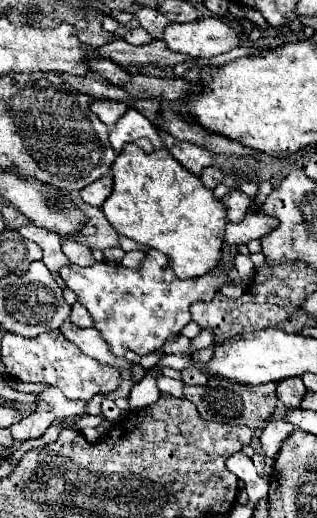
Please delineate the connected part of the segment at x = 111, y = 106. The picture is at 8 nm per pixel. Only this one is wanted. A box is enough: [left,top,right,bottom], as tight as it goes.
[91,100,127,128]

